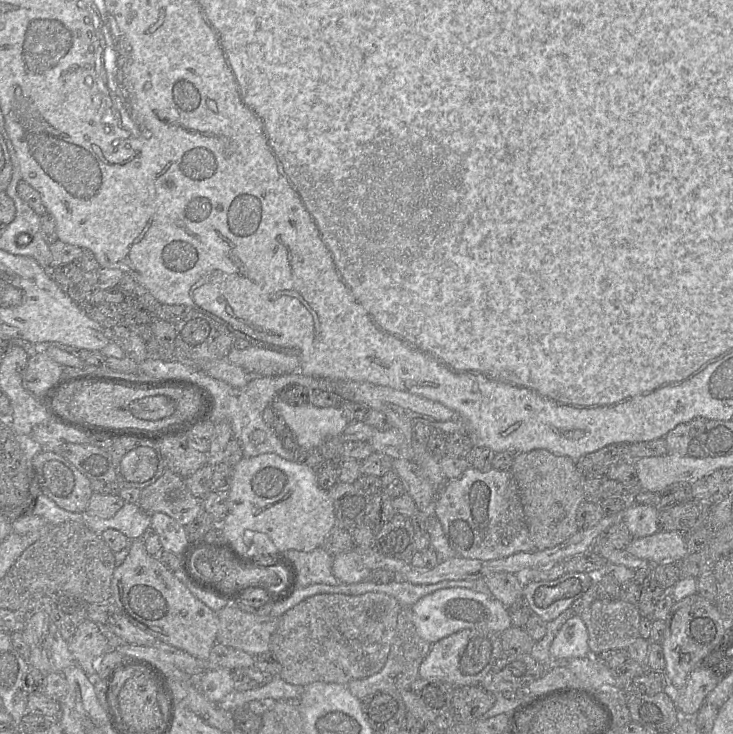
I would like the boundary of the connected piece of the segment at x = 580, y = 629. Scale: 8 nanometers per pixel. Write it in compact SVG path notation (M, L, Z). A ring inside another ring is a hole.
M574 615L562 625L549 650L556 663L588 656L588 632L580 616Z

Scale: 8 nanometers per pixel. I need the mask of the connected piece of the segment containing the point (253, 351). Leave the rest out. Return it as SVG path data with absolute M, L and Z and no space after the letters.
M256 346L243 350L231 349L226 359L242 367L251 376L279 376L299 371L296 356Z

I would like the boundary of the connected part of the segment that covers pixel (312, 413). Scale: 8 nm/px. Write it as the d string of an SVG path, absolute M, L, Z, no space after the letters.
M279 398L272 407L296 436L299 448L318 448L324 441L340 436L348 424L340 407L290 405Z

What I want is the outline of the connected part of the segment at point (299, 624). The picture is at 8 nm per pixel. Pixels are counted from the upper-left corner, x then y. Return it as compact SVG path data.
M378 592L357 596L317 594L303 600L281 616L270 639L270 652L281 665L279 676L297 686L307 686L314 682L347 685L352 680L378 673L390 652L401 608L394 597Z

